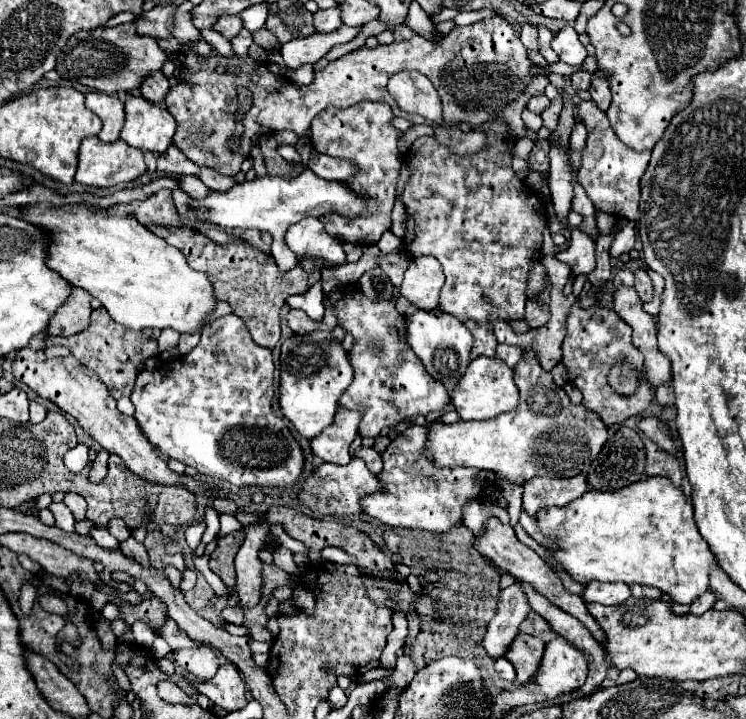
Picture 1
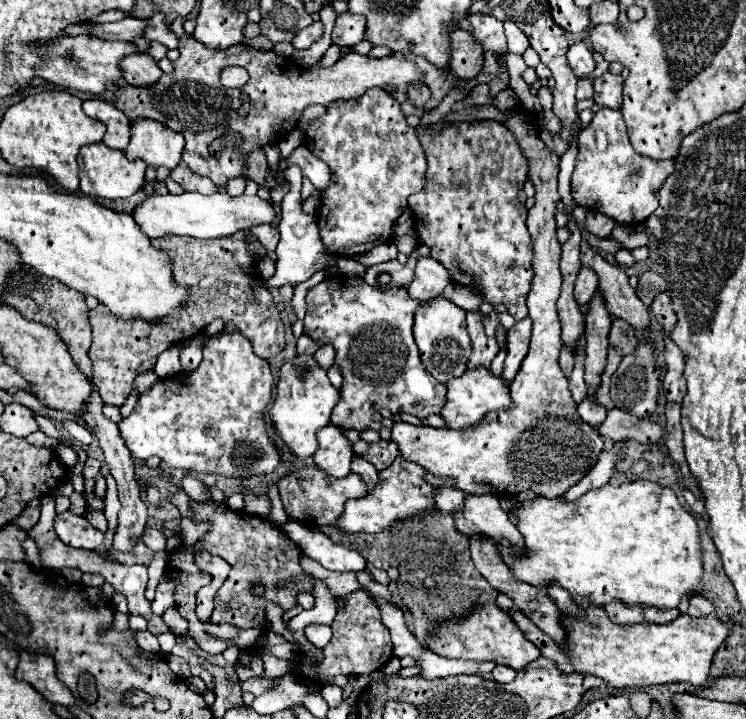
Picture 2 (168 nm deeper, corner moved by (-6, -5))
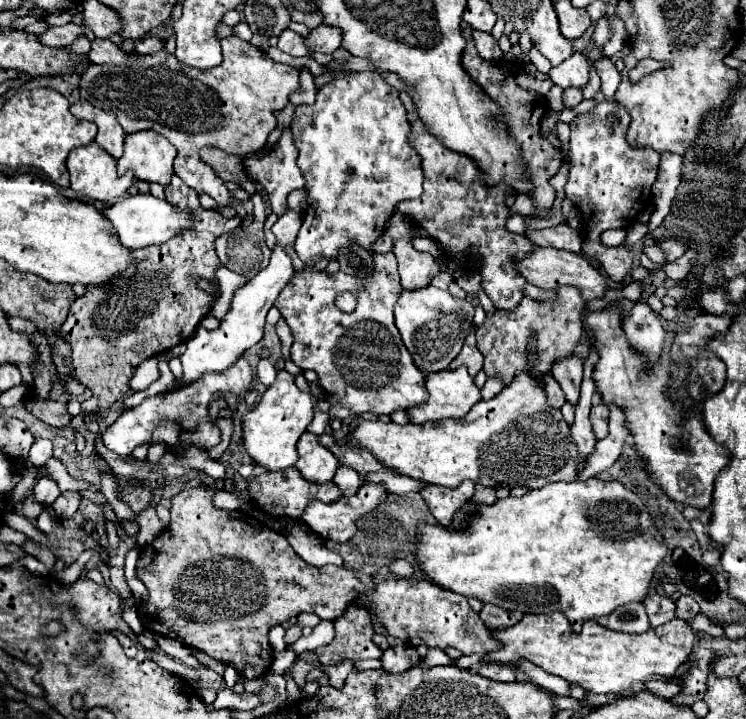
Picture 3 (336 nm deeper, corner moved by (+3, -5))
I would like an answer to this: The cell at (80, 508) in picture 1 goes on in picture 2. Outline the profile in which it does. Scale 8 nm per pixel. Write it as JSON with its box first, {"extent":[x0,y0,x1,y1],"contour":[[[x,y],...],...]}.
{"extent":[70,492,86,516],"contour":[[[74,492],[74,494],[70,496],[70,502],[72,502],[70,512],[72,512],[72,514],[78,514],[78,516],[84,516],[84,510],[86,510],[86,500],[84,500],[84,496],[78,494],[78,492]]]}

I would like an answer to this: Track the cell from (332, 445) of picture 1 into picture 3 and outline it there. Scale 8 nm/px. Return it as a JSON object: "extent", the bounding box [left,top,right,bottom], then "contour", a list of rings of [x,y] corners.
{"extent":[295,432,339,482],"contour":[[[305,432],[299,440],[299,460],[295,464],[305,480],[311,482],[329,482],[335,476],[339,466],[337,456],[321,446],[319,438],[311,432]]]}

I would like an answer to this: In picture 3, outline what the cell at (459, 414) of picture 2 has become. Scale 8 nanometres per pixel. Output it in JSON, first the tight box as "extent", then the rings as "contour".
{"extent":[407,368,481,424],"contour":[[[467,368],[431,374],[427,376],[425,388],[429,390],[429,400],[419,408],[407,410],[411,422],[415,424],[439,422],[445,418],[461,420],[481,400],[481,392]]]}

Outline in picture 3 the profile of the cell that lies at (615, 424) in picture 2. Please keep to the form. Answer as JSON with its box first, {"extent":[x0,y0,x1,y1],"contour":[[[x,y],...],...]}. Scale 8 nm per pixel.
{"extent":[591,404,609,440],"contour":[[[599,404],[591,408],[591,424],[597,440],[607,436],[607,420],[609,420],[609,408],[607,404]]]}

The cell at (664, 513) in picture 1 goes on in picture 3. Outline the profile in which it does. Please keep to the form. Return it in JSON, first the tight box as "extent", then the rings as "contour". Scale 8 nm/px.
{"extent":[417,478,667,632],"contour":[[[591,478],[587,482],[575,480],[575,482],[555,482],[555,484],[547,484],[541,490],[529,490],[525,496],[521,498],[503,498],[497,500],[493,506],[483,508],[483,512],[479,516],[471,518],[471,528],[467,528],[467,532],[455,532],[453,528],[441,528],[441,526],[419,526],[419,548],[417,548],[417,560],[419,566],[427,572],[427,576],[453,592],[459,592],[463,596],[475,596],[487,604],[495,604],[501,608],[507,608],[511,612],[523,612],[523,614],[543,614],[543,612],[553,612],[553,610],[561,610],[569,622],[573,624],[575,632],[579,632],[579,628],[583,626],[585,620],[597,618],[597,616],[609,616],[615,608],[629,604],[629,602],[643,602],[649,596],[649,584],[655,576],[655,568],[659,564],[663,564],[665,556],[667,556],[667,544],[665,538],[661,534],[661,530],[655,526],[655,518],[641,508],[639,510],[639,494],[631,492],[629,488],[625,488],[619,480],[599,480],[599,478]]]}

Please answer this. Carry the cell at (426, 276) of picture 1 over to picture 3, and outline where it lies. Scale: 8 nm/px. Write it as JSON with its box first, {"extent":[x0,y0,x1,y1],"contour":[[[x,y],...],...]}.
{"extent":[385,212,441,290],"contour":[[[395,212],[393,218],[387,222],[385,232],[393,240],[393,254],[399,262],[399,276],[401,286],[405,290],[419,290],[431,284],[431,280],[441,272],[435,258],[427,252],[417,252],[411,244],[411,226],[405,218]]]}

